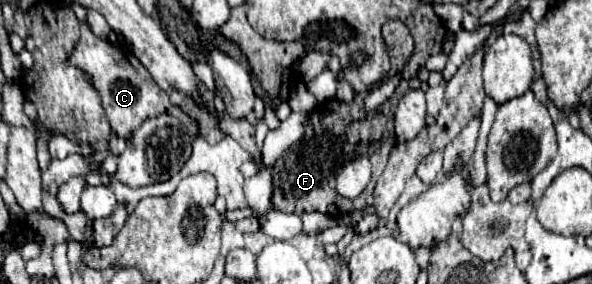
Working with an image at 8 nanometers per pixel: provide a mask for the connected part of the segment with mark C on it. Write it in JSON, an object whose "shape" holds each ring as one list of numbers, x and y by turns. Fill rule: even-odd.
{"shape":[[81,21,81,35,79,41,75,43,75,49,69,53,69,65,85,71,85,75,91,79,93,87,97,89,97,93,101,95,101,105,105,109,107,121,111,125,111,131,115,137,121,139,129,139,129,135,133,135,133,131,149,117,157,117,157,115,173,115,179,121,183,121,183,125,187,127,187,131,191,135,197,135,197,123,191,121,181,107,171,105,169,95,165,91,161,91,155,83,155,79,151,77,151,73,135,59,127,49,117,49,111,43,95,37,91,33,91,29,87,27,87,23]]}

